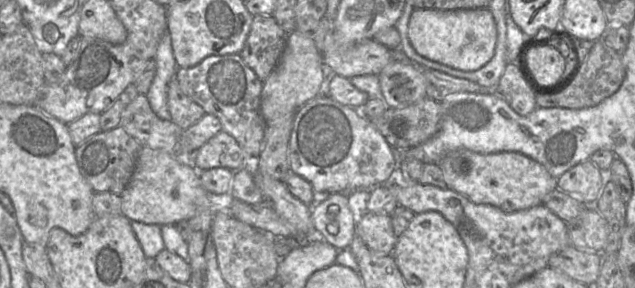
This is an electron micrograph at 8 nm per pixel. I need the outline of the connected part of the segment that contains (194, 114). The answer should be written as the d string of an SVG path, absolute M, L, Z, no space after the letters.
M176 76L168 83L167 93L171 120L181 129L195 124L205 115L204 109L183 93Z

